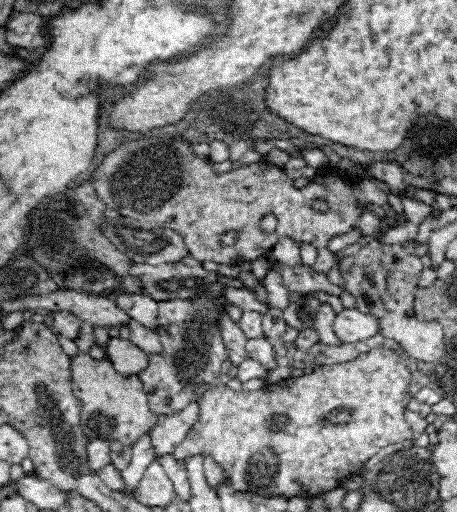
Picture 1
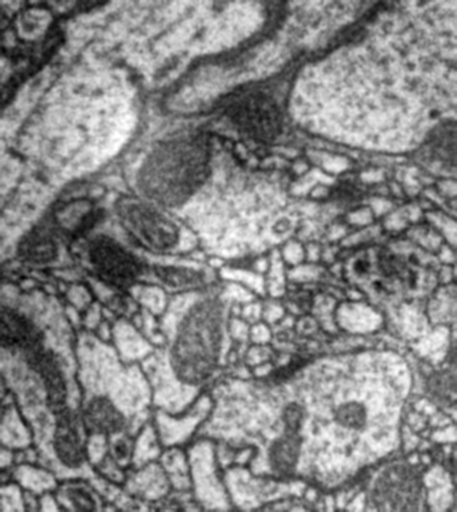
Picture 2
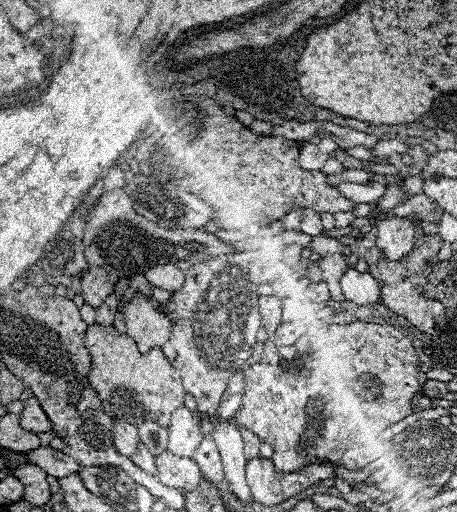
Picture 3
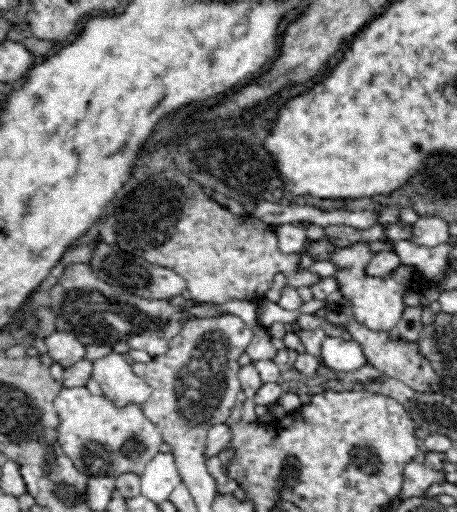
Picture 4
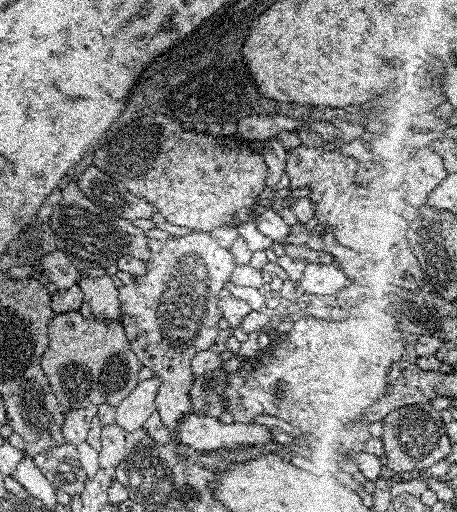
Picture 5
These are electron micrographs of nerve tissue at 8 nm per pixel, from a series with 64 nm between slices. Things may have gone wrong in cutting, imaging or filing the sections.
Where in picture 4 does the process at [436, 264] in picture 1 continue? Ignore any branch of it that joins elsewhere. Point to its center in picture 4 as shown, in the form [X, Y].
[434, 262]

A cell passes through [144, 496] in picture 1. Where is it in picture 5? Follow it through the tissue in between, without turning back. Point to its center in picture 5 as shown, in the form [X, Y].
[114, 445]

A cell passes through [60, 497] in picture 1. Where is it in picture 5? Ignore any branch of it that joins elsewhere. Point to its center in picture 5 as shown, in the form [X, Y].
[6, 458]

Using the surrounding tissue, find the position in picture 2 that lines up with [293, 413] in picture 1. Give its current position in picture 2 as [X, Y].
[305, 404]

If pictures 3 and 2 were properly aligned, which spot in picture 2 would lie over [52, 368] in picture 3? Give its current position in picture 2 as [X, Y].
[34, 365]

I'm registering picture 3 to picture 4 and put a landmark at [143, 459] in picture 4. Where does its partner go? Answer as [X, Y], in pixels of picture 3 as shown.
[169, 408]

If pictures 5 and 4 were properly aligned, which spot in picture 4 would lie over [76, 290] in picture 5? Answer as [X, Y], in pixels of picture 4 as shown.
[81, 365]

